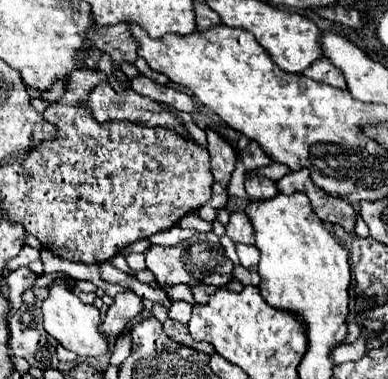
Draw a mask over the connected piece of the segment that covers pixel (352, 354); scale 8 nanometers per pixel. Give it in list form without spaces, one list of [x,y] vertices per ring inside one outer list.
[[[358,339],[356,343],[352,345],[340,345],[340,353],[332,353],[332,359],[334,363],[344,363],[344,361],[356,361],[360,357],[364,357],[364,347],[366,347],[366,341],[364,339]]]

